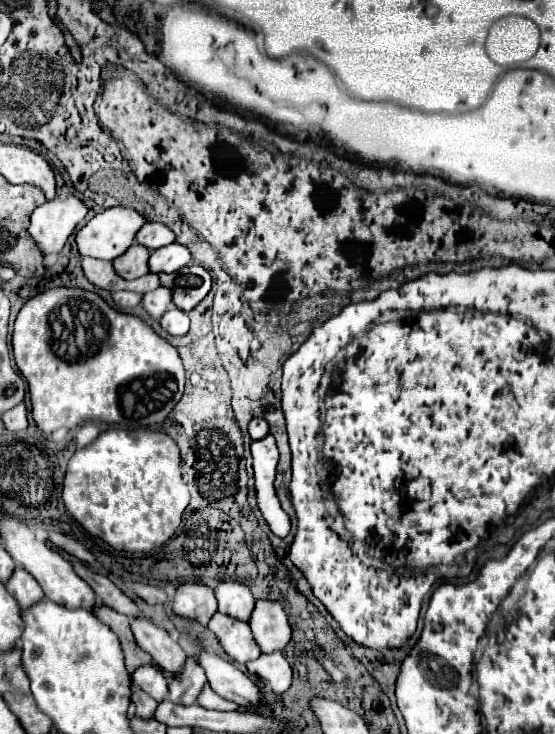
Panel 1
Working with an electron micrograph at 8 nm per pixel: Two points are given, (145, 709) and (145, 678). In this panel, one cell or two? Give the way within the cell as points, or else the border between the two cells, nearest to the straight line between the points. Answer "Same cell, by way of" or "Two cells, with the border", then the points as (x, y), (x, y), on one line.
Two cells, with the border (132, 680), (137, 685), (139, 685), (139, 687), (141, 687), (143, 691), (146, 691), (153, 699), (155, 699), (155, 701), (157, 701), (158, 704)

